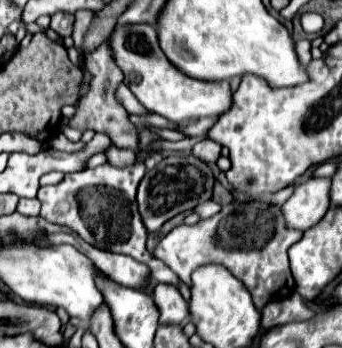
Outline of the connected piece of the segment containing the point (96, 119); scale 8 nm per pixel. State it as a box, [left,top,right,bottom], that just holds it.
[63,39,139,153]

